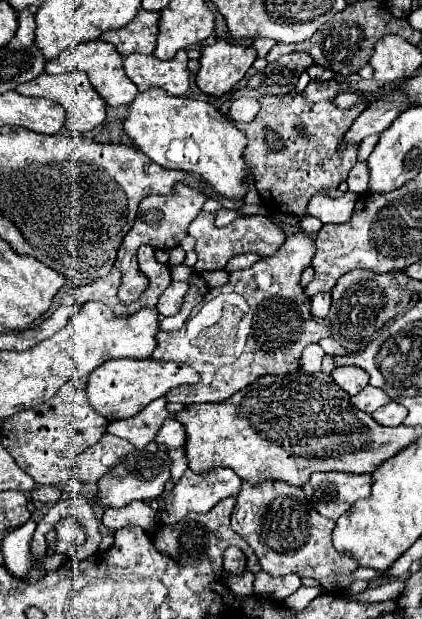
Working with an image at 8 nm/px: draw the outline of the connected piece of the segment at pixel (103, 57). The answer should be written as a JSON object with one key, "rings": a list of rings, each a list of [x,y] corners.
{"rings":[[[93,40],[93,42],[79,44],[77,48],[69,48],[69,50],[61,52],[61,56],[57,56],[55,60],[45,64],[47,74],[67,74],[73,70],[85,72],[89,76],[89,82],[95,88],[95,92],[101,98],[105,98],[105,102],[113,108],[117,108],[121,104],[131,104],[133,98],[139,94],[139,90],[131,84],[131,80],[127,78],[127,74],[123,70],[123,56],[113,48],[113,44],[107,44],[103,40]]]}

